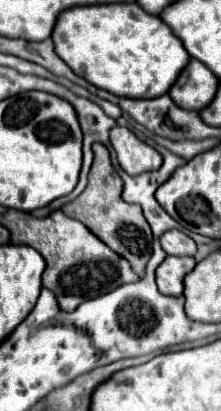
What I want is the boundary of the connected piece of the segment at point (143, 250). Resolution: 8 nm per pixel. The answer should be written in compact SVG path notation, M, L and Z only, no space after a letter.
M94 143L92 151L94 151L94 163L92 163L90 175L88 175L88 185L86 185L84 193L78 199L74 199L72 203L66 203L62 207L62 211L68 217L80 219L96 237L100 237L104 243L108 243L108 247L112 247L112 251L122 255L132 265L132 269L136 271L138 277L144 277L144 267L152 255L150 225L144 219L140 205L128 205L122 199L122 179L110 163L108 149L102 143Z

